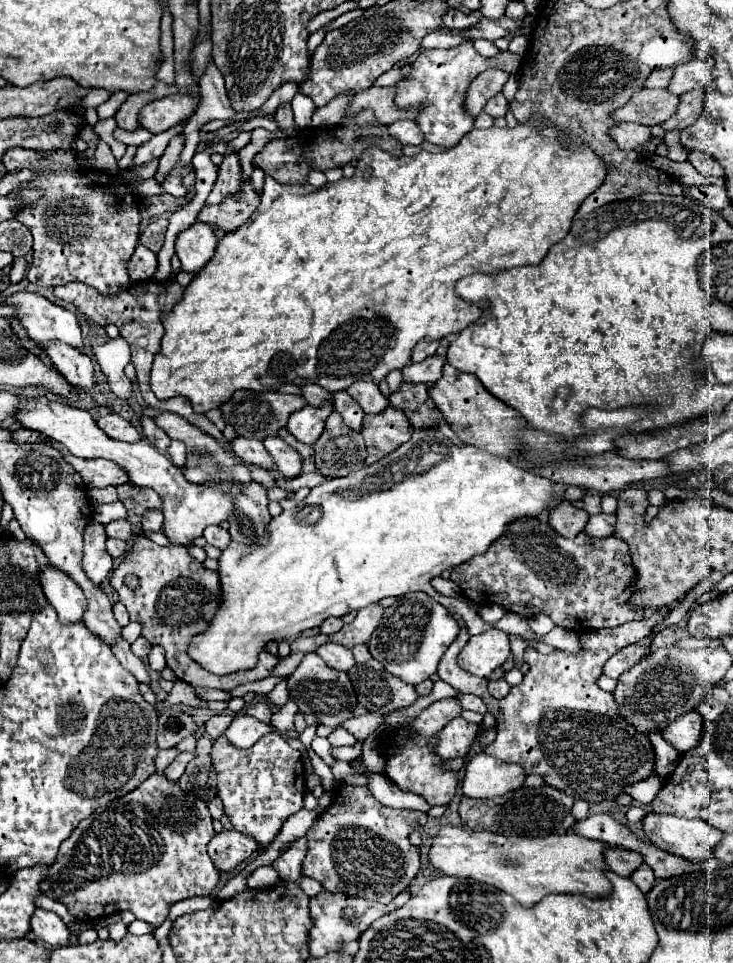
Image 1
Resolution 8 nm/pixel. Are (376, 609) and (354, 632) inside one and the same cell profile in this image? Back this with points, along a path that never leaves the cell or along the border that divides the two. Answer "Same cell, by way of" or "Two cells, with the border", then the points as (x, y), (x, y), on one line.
Same cell, by way of (357, 634)

